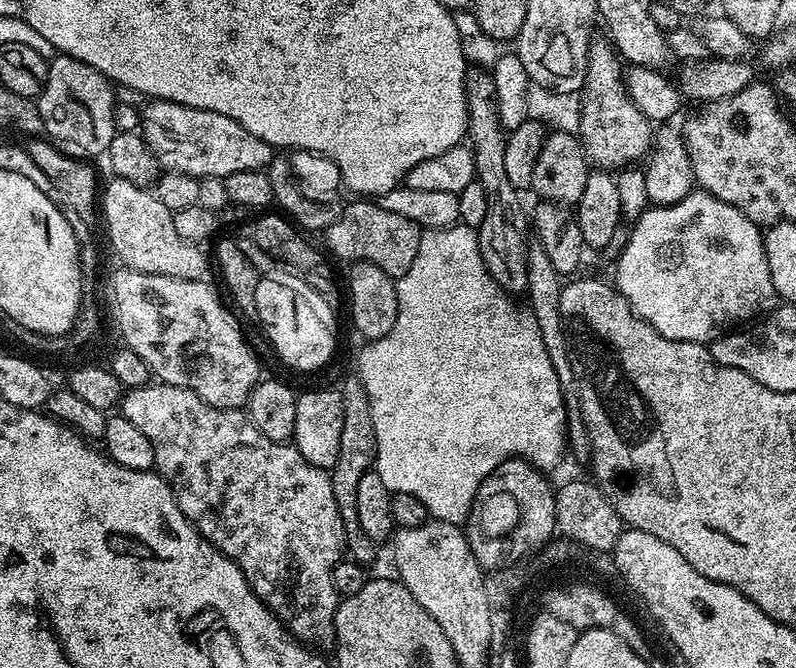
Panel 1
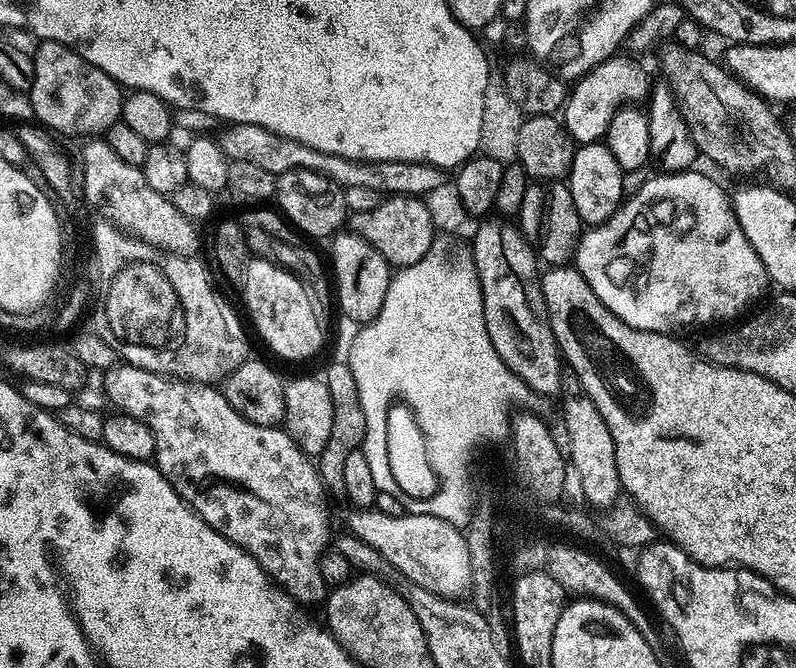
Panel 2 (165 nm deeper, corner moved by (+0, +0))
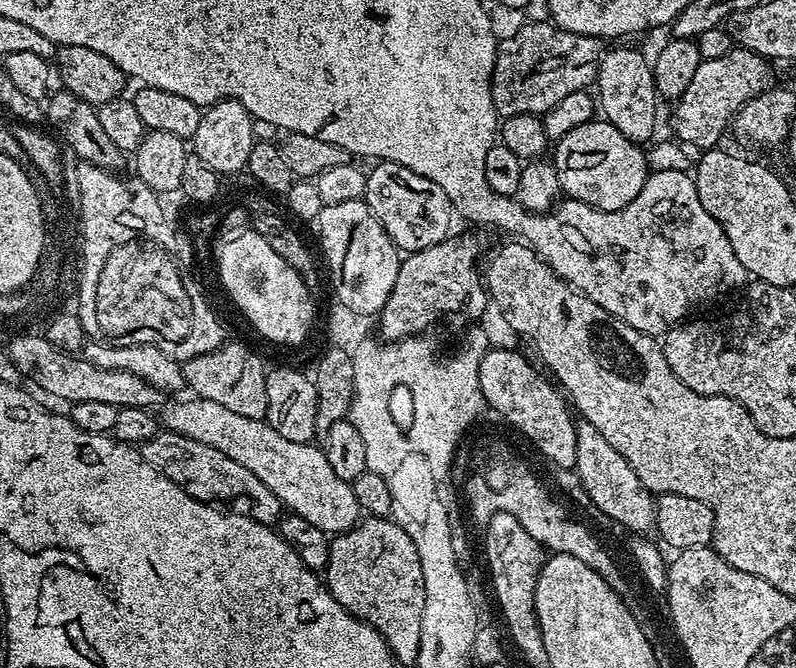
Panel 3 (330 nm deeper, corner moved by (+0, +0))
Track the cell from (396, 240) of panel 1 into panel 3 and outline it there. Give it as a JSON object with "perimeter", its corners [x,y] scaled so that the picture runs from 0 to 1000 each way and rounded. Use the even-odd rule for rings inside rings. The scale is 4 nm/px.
{"perimeter":[[[489,240],[476,241],[466,249],[469,251],[461,253],[456,301],[504,379],[535,374],[535,368],[545,368],[564,358],[569,346],[570,313],[555,278],[549,278],[546,272],[540,272],[540,266],[530,266],[530,260],[520,260],[520,254],[500,249]]]}

